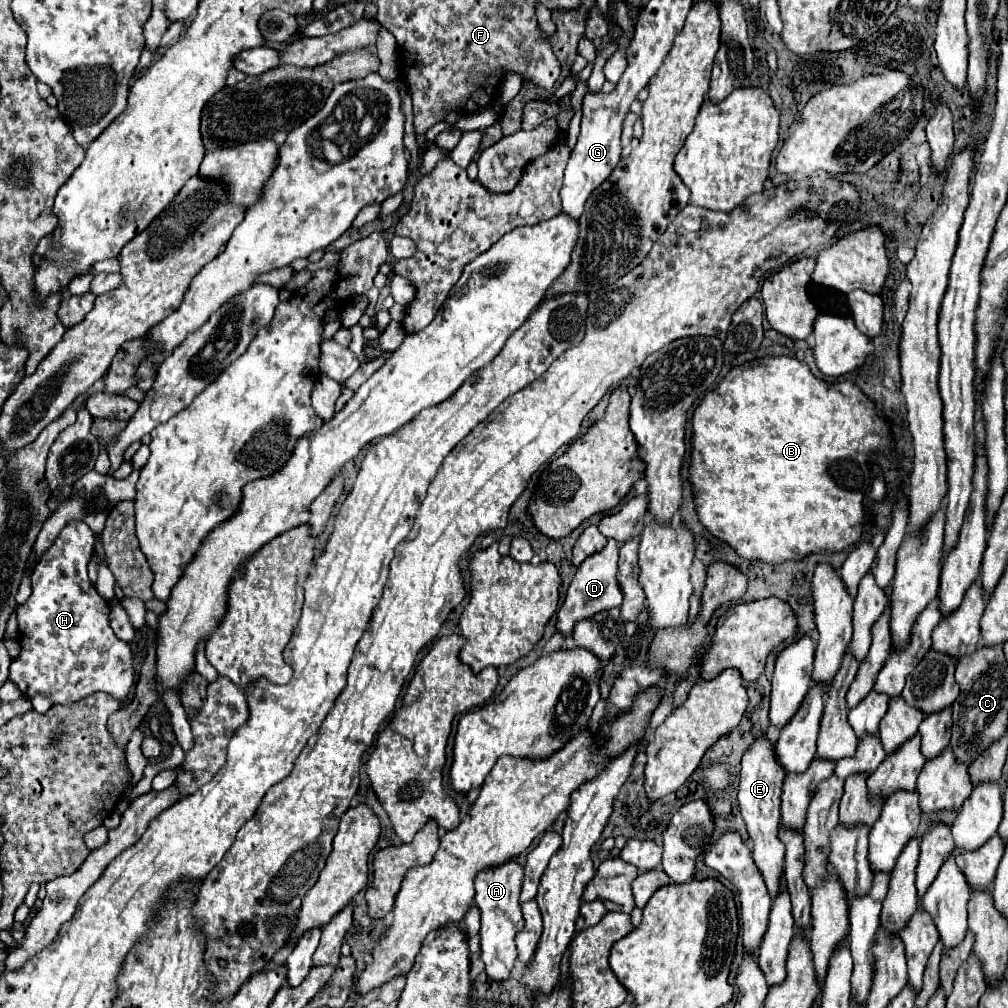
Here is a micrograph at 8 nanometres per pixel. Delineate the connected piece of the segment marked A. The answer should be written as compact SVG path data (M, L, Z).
M515 861L481 871L475 879L475 903L481 911L481 931L479 931L481 959L485 963L487 975L497 983L503 983L509 979L511 969L517 961L515 935L523 929L523 915L521 915L521 903L519 903L521 879L523 879L523 869Z

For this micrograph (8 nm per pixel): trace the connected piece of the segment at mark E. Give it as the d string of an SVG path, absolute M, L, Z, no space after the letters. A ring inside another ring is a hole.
M767 735L757 737L741 761L739 809L741 809L743 821L745 821L747 831L749 831L749 839L753 841L755 865L759 867L771 897L775 897L779 893L779 875L783 871L783 857L785 857L785 847L783 847L781 839L777 837L777 829L781 823L779 807L781 807L783 777L785 777L785 771L783 771L783 767L779 767L777 759L775 759L773 743L769 743Z

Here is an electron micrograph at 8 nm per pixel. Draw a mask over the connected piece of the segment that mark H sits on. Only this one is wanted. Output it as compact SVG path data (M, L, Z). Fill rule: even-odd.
M83 521L69 523L59 533L55 543L41 555L31 575L33 593L23 605L17 607L21 653L11 663L9 679L29 699L35 695L45 695L53 705L69 705L85 699L87 695L103 691L123 703L131 693L131 687L135 683L135 663L131 647L115 637L113 629L109 627L109 603L95 591L93 583L87 577L87 563L91 559L93 545L95 535Z

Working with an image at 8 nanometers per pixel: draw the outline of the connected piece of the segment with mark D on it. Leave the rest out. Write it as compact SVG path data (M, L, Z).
M609 539L609 543L605 545L603 551L587 557L577 567L577 573L567 589L567 597L559 609L559 619L555 623L557 633L571 637L575 623L579 623L581 619L591 619L599 611L611 611L615 607L621 607L623 593L619 591L619 583L615 577L617 575L617 559L619 559L619 545L613 539Z

